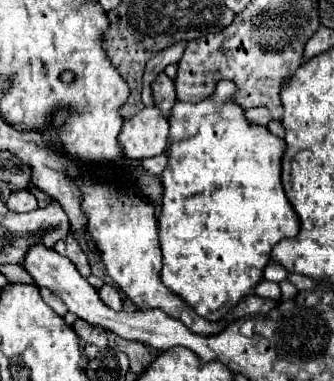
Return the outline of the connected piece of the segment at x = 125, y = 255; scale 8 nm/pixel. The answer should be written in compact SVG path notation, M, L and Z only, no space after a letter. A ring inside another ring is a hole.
M82 184L82 210L88 214L90 226L88 234L96 242L96 248L102 254L102 262L106 266L106 272L112 276L112 280L122 288L122 292L140 308L140 310L150 310L150 308L160 308L168 316L174 316L182 320L192 332L198 334L214 334L220 332L228 320L240 318L240 316L256 316L256 314L268 314L276 302L258 298L254 294L246 296L222 322L208 322L200 318L190 304L186 304L180 296L174 296L168 292L168 288L160 280L160 270L162 270L162 252L160 252L160 242L158 242L158 224L154 218L154 208L150 202L142 200L134 192L126 190L116 190L114 186L108 184L96 184L96 186L84 186Z

